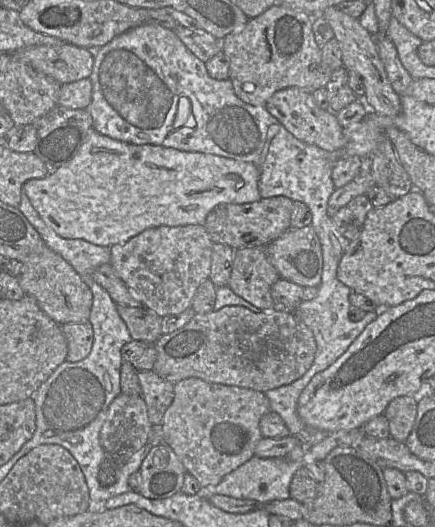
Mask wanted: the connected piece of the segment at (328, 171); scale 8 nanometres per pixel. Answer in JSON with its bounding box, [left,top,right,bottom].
[86,23,381,504]

